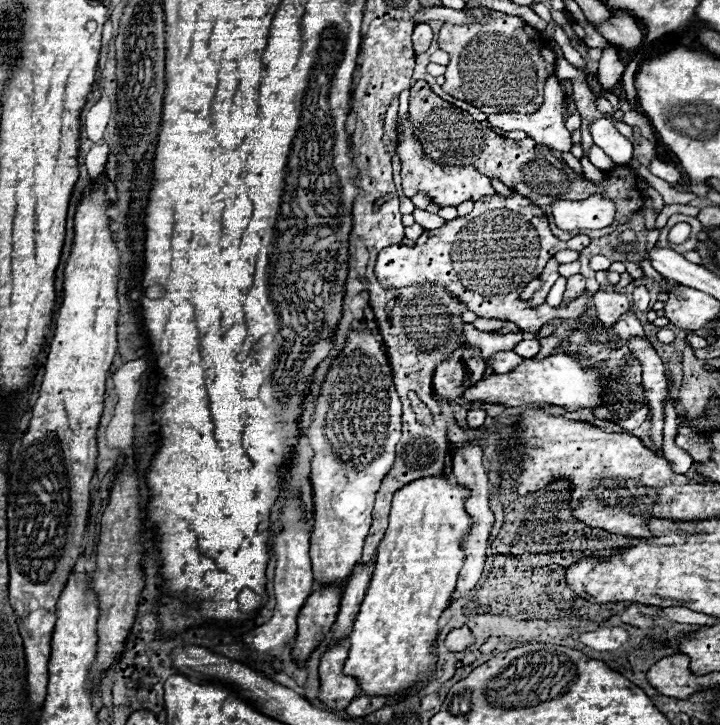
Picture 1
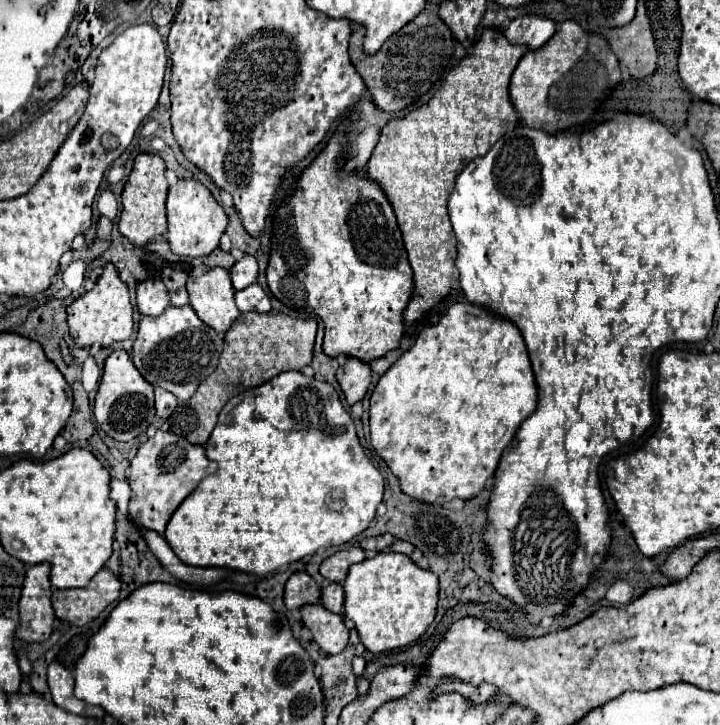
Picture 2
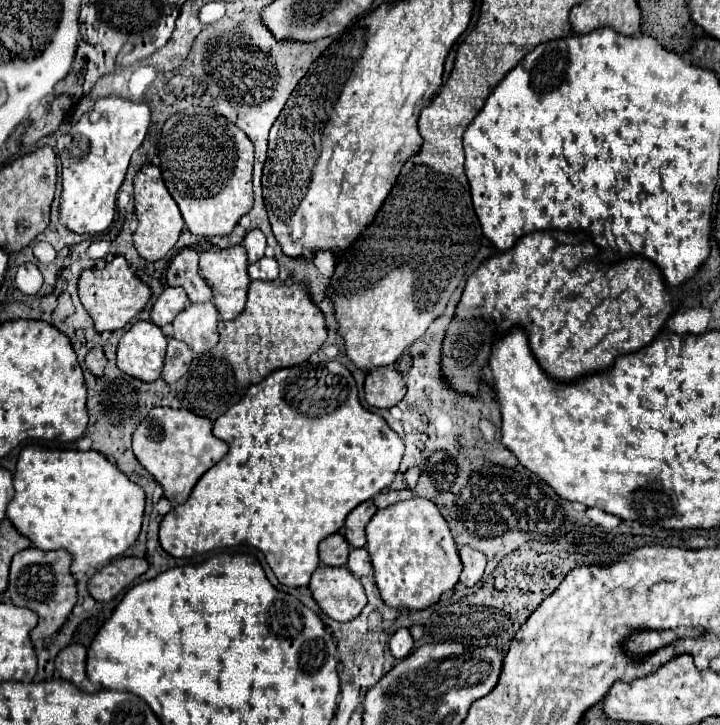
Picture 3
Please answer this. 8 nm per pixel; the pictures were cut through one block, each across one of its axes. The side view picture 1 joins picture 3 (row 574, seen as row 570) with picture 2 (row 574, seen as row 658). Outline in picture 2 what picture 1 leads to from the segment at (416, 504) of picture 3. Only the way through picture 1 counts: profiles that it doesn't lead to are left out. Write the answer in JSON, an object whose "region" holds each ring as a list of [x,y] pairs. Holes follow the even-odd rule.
{"region":[[[378,552],[348,570],[344,588],[344,618],[354,622],[360,642],[368,652],[380,654],[398,650],[416,642],[436,616],[438,576],[420,570],[408,556],[396,552]]]}

